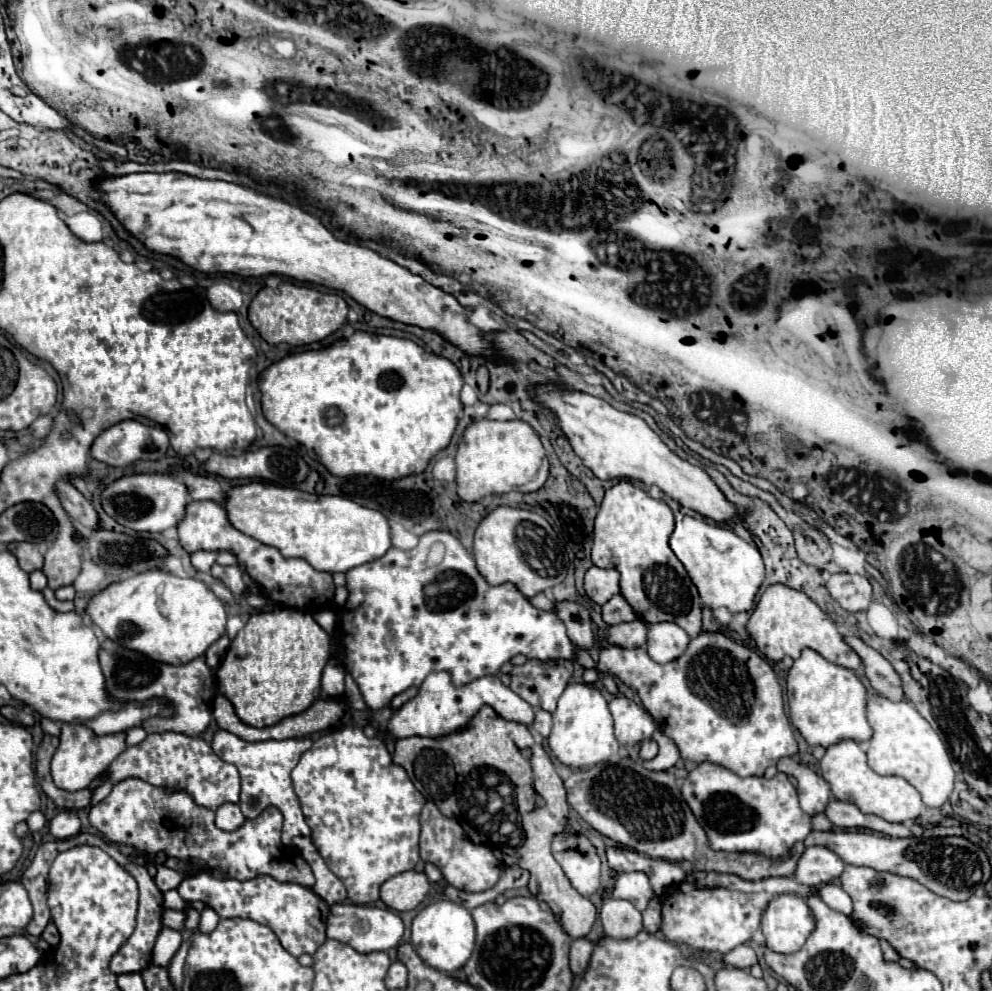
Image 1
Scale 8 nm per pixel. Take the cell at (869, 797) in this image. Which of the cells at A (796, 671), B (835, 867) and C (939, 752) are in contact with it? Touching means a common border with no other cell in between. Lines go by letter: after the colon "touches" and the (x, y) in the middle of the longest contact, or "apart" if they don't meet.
A: touches (840, 741)
B: apart
C: touches (895, 775)

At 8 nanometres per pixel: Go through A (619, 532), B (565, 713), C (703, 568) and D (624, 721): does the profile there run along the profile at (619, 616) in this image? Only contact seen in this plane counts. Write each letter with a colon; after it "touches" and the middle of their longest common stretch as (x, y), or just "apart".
A: touches (628, 604)
B: apart
C: apart
D: apart

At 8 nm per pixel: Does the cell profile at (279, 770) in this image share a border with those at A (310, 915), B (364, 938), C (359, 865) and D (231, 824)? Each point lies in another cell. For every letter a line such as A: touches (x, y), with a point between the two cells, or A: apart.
A: touches (320, 897)
B: touches (338, 902)
C: touches (310, 827)
D: touches (241, 811)

